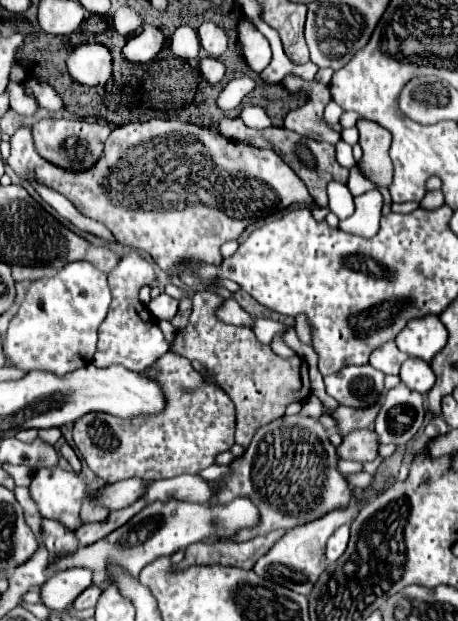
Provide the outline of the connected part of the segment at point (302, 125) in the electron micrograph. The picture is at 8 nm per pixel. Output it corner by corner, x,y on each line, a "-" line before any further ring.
286,75
282,79
282,85
290,93
306,93
310,95
310,101
296,111
288,113
284,119
284,127
292,129
300,135
306,135
316,141
326,141
336,145
340,139
340,133
336,133
328,123
324,121
324,107
330,103
330,91
326,85
320,83
308,83
296,75

